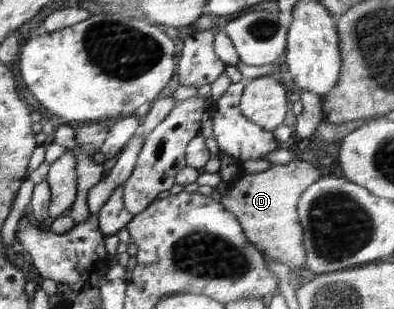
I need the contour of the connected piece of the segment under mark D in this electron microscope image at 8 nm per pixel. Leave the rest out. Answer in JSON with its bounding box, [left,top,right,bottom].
[221,159,323,272]

